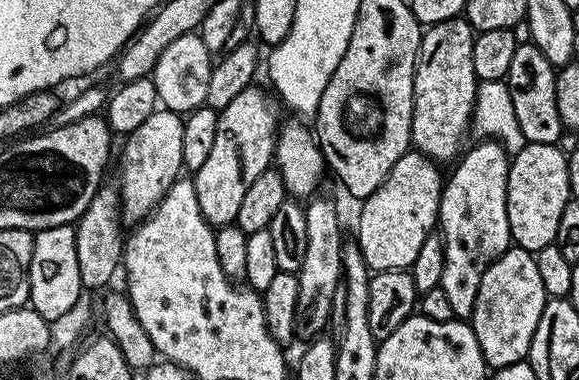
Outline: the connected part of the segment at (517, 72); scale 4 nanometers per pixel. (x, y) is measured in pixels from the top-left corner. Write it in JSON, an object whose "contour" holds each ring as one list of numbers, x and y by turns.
{"contour":[[518,44,515,56,511,58,511,67,507,84,510,89,511,102,519,130,526,142,556,145,561,141,563,126,559,119,559,111,555,111,555,67,539,51,539,47,530,44]]}

